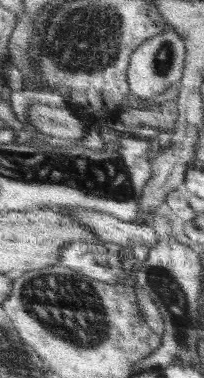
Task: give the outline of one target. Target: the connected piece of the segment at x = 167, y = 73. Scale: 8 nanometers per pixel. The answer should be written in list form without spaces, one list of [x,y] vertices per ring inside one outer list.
[[[164,23],[164,30],[161,35],[146,40],[133,53],[129,63],[129,91],[141,101],[151,101],[153,97],[164,96],[171,88],[177,86],[184,76],[185,61],[184,38],[176,33],[169,23]]]

